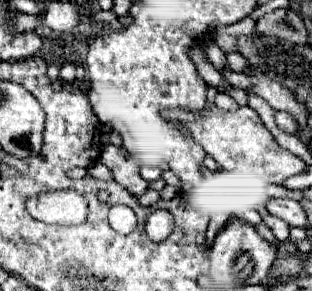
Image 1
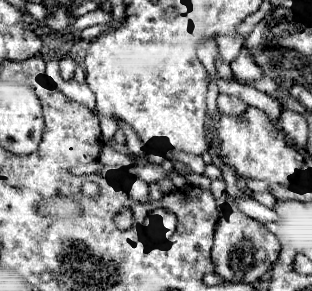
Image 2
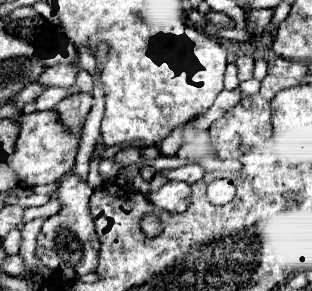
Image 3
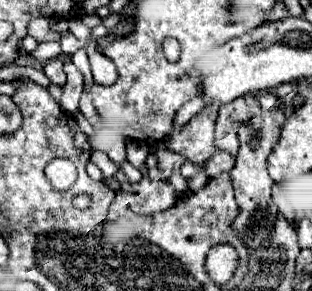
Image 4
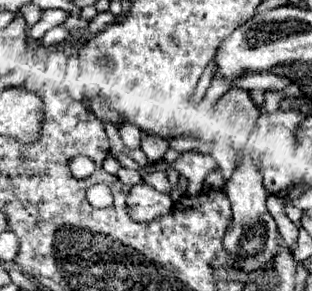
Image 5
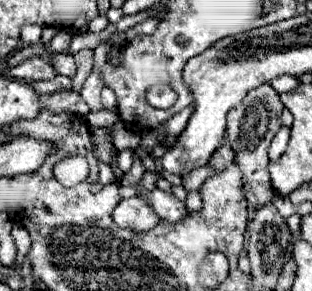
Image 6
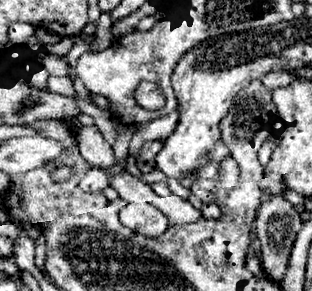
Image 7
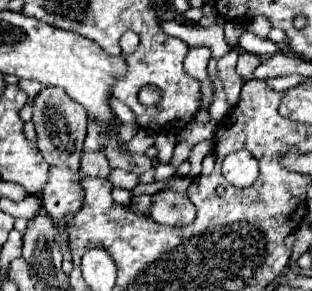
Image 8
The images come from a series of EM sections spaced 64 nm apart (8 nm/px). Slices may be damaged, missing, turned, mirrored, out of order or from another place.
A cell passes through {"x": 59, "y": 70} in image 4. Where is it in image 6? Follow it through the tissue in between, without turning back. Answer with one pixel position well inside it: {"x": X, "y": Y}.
{"x": 64, "y": 63}

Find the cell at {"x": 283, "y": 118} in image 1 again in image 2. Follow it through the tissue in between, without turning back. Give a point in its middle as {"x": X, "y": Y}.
{"x": 293, "y": 124}

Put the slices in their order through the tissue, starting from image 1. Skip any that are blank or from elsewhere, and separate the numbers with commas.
1, 2, 3, 5, 4, 8, 6, 7

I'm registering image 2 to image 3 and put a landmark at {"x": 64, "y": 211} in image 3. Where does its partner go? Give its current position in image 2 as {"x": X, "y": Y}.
{"x": 247, "y": 211}

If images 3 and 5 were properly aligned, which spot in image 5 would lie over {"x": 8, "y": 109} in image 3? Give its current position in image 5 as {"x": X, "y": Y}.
{"x": 295, "y": 106}

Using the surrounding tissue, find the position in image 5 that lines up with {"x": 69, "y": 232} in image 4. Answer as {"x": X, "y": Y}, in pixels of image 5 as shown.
{"x": 87, "y": 227}

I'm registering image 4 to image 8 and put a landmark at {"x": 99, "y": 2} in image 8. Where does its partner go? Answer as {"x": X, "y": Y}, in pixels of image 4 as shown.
{"x": 202, "y": 10}

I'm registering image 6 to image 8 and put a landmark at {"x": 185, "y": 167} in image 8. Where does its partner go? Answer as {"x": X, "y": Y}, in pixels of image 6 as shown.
{"x": 126, "y": 167}

